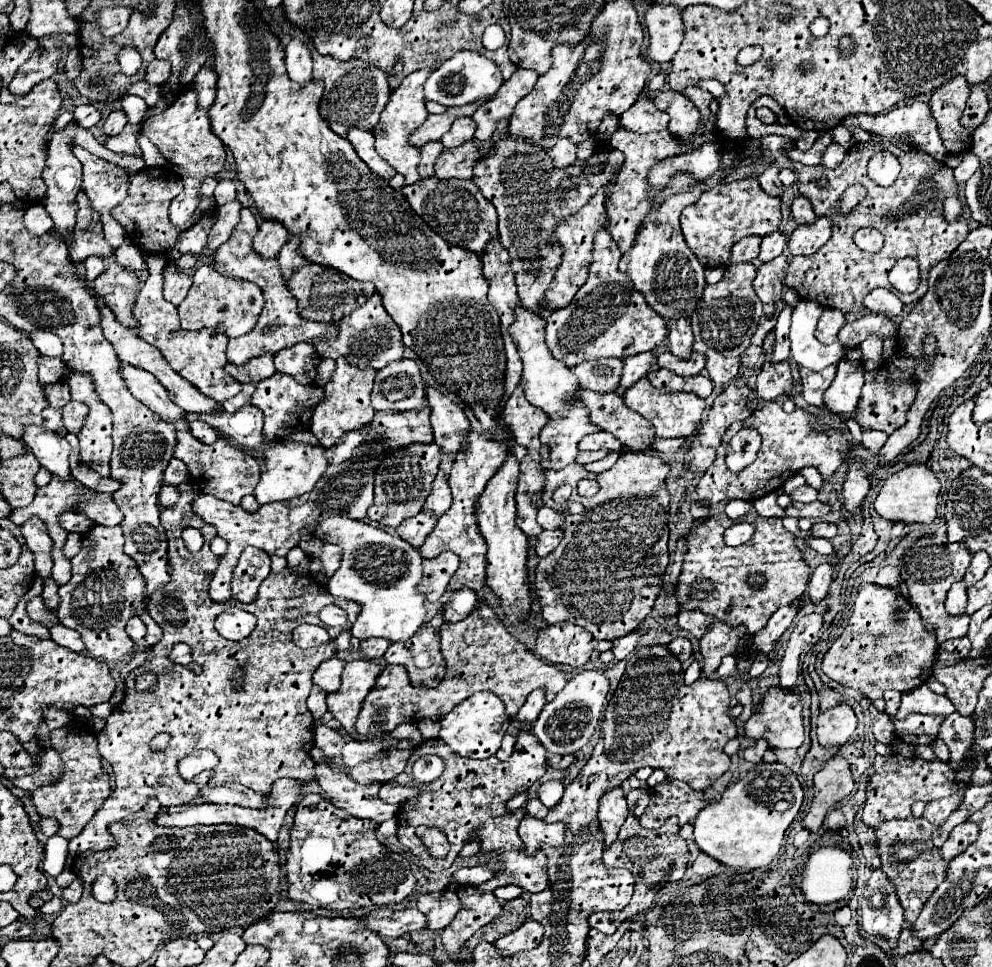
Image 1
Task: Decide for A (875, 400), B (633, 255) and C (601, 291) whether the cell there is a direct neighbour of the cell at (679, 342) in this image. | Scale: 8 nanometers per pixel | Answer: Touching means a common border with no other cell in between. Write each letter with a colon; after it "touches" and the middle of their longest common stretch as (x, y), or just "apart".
A: apart
B: touches (678, 317)
C: touches (667, 332)

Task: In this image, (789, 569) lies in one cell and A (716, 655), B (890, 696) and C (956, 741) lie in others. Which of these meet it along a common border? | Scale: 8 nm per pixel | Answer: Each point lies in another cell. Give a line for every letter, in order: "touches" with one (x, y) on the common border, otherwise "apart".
A: touches (730, 625)
B: apart
C: apart

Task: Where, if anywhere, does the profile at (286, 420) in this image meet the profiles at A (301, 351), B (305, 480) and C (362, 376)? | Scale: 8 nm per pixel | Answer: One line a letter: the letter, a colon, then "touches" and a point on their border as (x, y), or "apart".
A: touches (294, 379)
B: touches (286, 435)
C: touches (317, 406)

